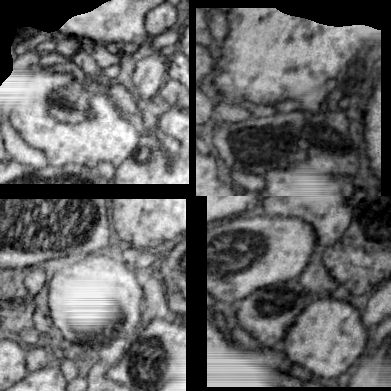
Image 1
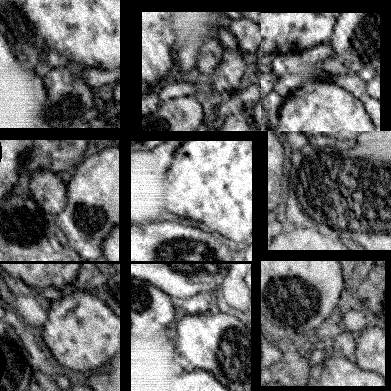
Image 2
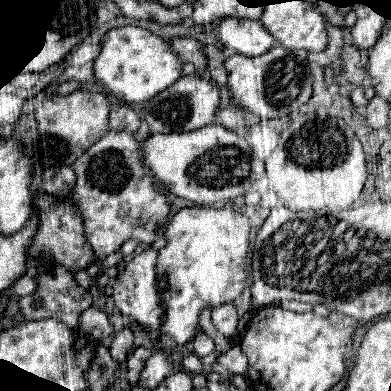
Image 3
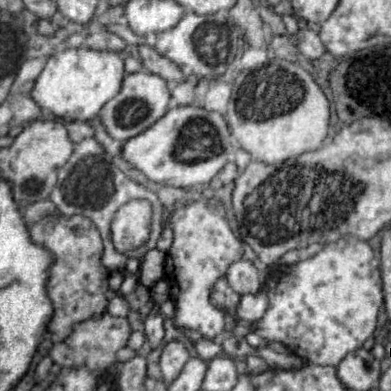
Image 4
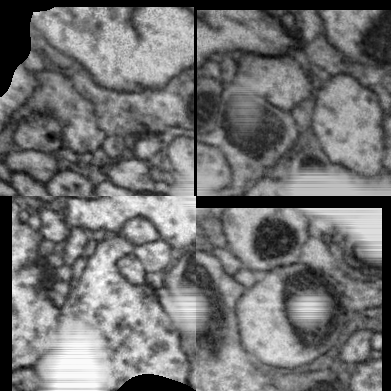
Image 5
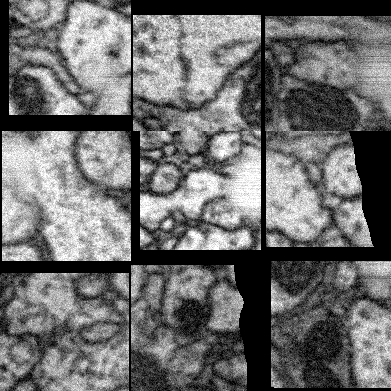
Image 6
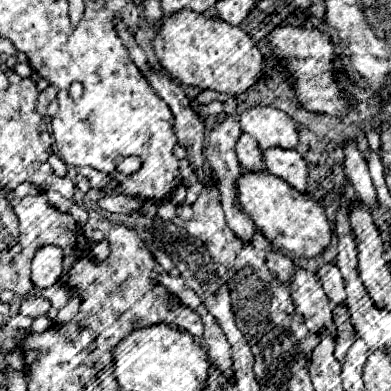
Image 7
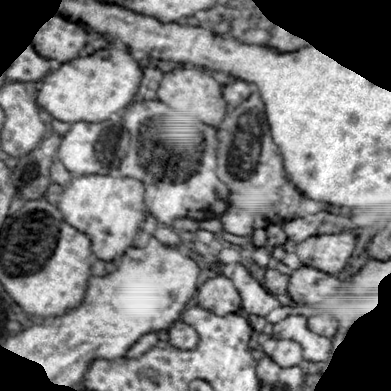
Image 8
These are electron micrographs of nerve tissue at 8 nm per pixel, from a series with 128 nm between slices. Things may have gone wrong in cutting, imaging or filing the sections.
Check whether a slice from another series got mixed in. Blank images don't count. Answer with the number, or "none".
7

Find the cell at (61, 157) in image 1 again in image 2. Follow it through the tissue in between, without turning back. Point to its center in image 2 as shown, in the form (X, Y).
(329, 123)

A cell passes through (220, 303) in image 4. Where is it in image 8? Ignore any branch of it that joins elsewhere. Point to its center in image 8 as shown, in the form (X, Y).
(218, 295)

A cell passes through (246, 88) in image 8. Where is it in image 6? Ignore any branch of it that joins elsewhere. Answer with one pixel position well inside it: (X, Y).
(284, 55)

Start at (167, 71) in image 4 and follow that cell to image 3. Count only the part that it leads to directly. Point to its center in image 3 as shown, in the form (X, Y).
(215, 61)

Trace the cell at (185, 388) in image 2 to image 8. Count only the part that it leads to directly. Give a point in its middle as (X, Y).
(25, 64)

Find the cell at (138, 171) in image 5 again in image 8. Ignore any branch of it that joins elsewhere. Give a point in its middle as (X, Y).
(236, 221)

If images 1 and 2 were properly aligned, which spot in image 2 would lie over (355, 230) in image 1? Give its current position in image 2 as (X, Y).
(46, 227)

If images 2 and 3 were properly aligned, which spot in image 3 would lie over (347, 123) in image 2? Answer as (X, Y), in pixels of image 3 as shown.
(315, 351)

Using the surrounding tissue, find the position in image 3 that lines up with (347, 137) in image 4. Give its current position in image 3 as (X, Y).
(376, 214)

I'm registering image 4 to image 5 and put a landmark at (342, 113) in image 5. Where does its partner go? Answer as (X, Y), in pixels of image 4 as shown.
(77, 84)

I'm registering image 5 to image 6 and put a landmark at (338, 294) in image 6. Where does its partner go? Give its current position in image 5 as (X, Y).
(349, 362)

